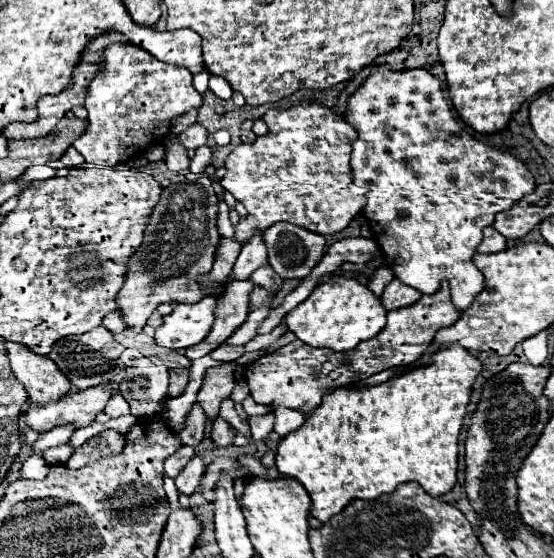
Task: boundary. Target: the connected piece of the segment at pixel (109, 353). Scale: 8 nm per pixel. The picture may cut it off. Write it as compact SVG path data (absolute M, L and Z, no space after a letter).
M96 327L82 335L68 335L60 339L50 353L50 359L58 365L58 369L72 381L74 387L96 387L106 385L114 379L118 369L124 369L124 363L120 361L120 353L124 347L112 337L112 333L106 327Z

